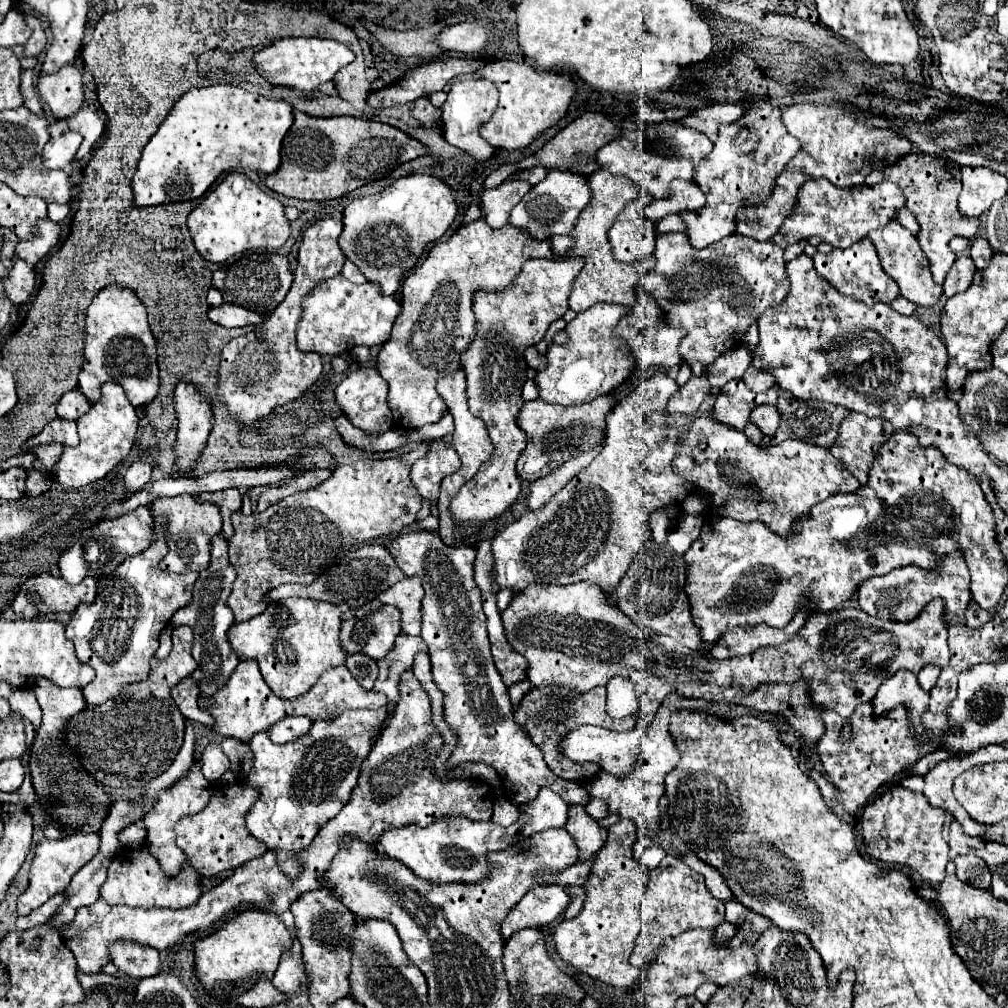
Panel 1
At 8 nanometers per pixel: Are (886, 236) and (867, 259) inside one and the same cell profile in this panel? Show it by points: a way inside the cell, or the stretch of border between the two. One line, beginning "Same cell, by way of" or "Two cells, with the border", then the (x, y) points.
Two cells, with the border (867, 237), (876, 247), (877, 255), (881, 260), (885, 273), (897, 282), (900, 296)

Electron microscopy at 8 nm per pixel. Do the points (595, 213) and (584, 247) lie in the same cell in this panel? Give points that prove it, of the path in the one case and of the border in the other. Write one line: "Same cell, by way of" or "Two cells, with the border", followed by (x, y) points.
Same cell, by way of (595, 222)

